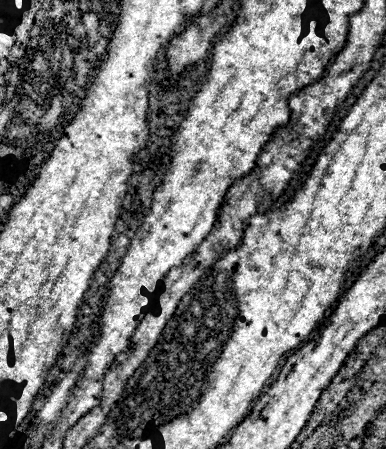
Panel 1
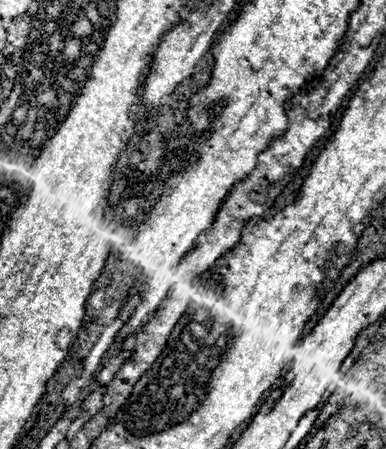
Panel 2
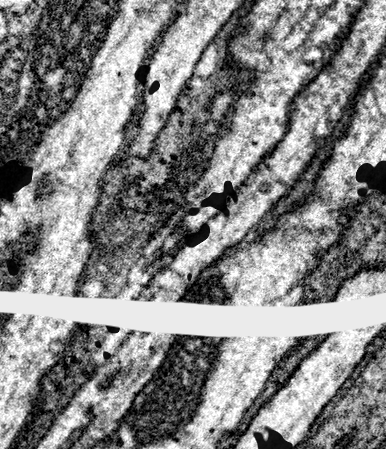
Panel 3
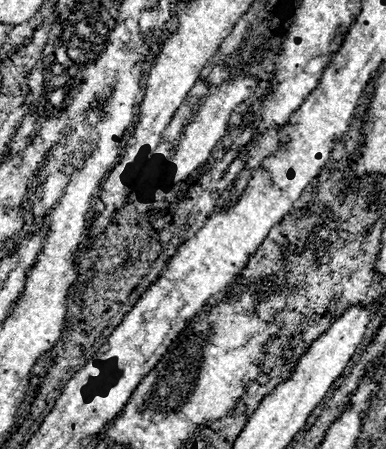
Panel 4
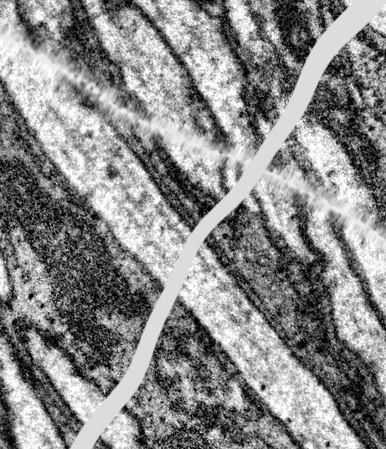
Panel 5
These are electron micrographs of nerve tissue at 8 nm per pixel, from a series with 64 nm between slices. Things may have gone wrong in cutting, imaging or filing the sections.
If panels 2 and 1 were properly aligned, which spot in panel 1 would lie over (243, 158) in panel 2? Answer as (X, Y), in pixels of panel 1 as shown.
(248, 161)

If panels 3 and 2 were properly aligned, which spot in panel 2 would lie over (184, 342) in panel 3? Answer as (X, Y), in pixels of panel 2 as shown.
(188, 331)

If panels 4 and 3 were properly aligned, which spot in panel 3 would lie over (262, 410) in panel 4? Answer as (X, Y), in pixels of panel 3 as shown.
(260, 419)

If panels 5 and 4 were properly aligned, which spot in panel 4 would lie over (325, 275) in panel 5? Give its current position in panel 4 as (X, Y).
(62, 277)

